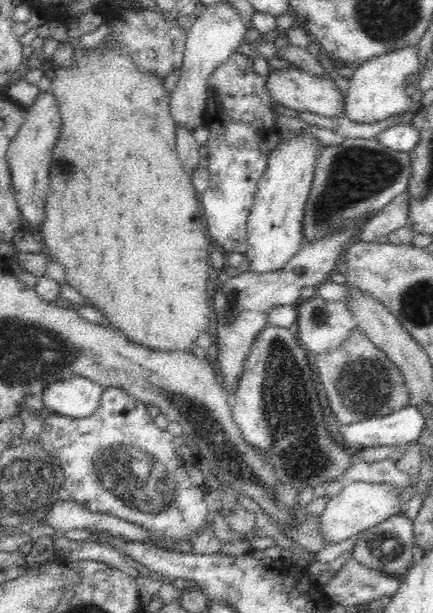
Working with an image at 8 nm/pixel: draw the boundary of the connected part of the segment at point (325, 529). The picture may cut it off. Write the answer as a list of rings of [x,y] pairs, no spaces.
[[[354,480],[344,482],[340,492],[327,502],[323,513],[319,515],[319,530],[321,530],[323,540],[327,540],[329,544],[339,543],[395,516],[395,513],[402,508],[399,498],[401,490],[399,486],[390,483]]]

